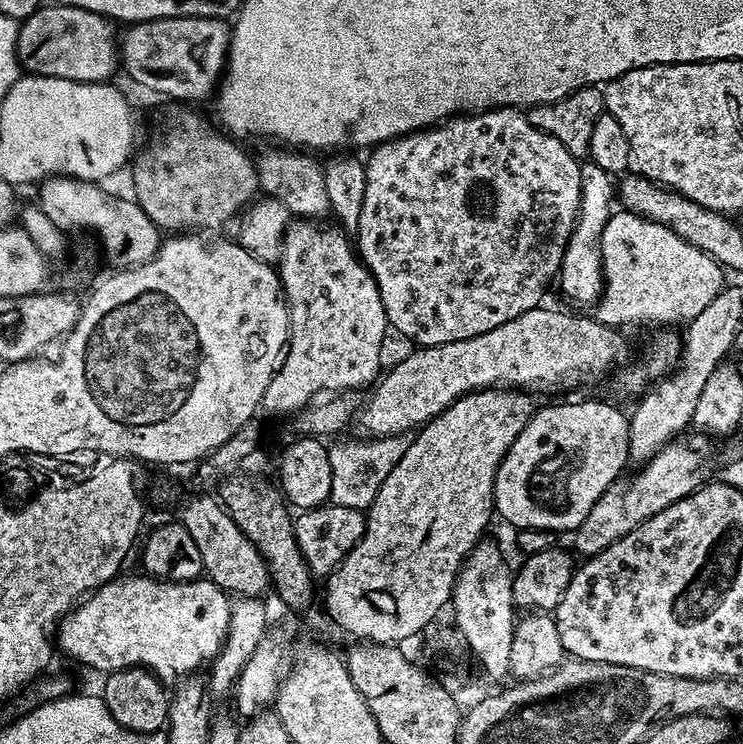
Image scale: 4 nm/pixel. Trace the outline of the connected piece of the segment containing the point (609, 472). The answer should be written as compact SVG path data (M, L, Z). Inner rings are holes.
M580 400L577 404L552 404L549 408L533 411L530 422L522 430L522 434L518 434L518 438L514 438L514 442L510 446L510 450L504 455L504 461L498 466L496 471L496 485L492 491L494 497L494 508L508 524L513 524L516 530L535 530L541 528L547 532L557 534L571 533L572 529L577 528L579 524L586 518L586 514L590 514L590 506L594 506L594 502L598 502L598 498L602 498L604 491L610 485L617 483L621 479L620 471L623 470L624 464L629 463L628 459L628 422L629 417L624 416L612 404L603 404L600 400Z

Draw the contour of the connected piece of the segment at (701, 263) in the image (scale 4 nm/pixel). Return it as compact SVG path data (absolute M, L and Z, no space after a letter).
M625 210L613 211L606 222L606 230L602 230L600 253L602 254L602 266L604 267L604 292L595 305L594 319L603 324L613 326L621 326L620 324L668 324L664 326L676 326L672 324L680 324L680 326L684 326L695 316L702 314L702 310L706 310L706 306L710 306L710 302L714 302L714 298L725 287L724 275L726 275L726 272L719 261L715 260L710 254L698 249L697 246L691 245L688 240L684 240L676 234L672 228L647 220L647 218L638 213Z

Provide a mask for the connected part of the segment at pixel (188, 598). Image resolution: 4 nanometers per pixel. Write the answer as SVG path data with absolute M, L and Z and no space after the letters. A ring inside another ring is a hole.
M147 574L139 575L114 579L81 600L60 621L54 640L59 651L61 648L70 659L78 660L99 674L117 672L123 668L146 668L165 685L172 686L185 676L199 673L203 664L212 664L227 638L233 601L228 592L209 578L174 582L156 580Z

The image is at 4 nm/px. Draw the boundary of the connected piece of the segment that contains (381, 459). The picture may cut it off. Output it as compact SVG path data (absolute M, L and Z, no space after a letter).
M408 434L363 439L344 440L341 444L333 443L329 447L331 503L361 510L368 509L374 502L382 482L386 482L386 474L394 470L402 454L406 454L406 450L412 444L412 436Z

